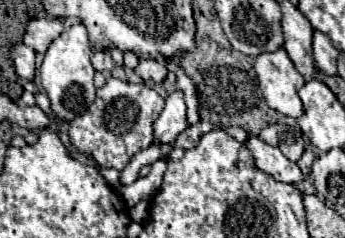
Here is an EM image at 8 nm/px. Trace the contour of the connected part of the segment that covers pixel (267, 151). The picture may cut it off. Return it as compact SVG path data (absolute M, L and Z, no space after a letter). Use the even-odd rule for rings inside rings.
M248 134L246 146L252 152L252 158L254 158L256 166L262 172L274 176L278 182L298 184L302 180L302 172L296 166L296 162L290 162L276 146L268 146L266 142L262 142L254 134Z

